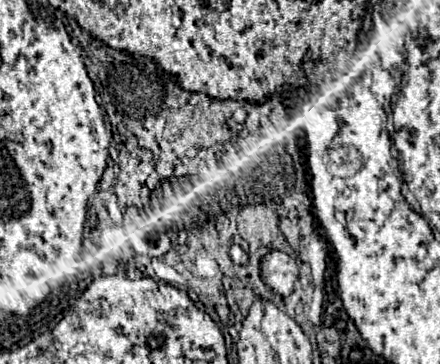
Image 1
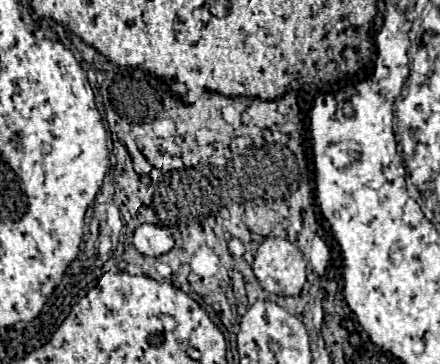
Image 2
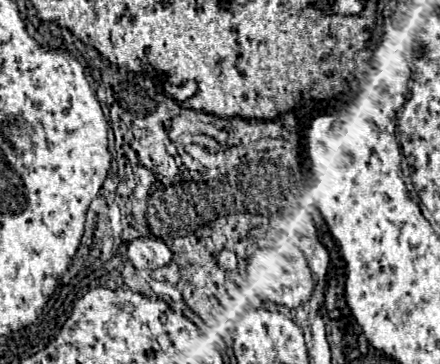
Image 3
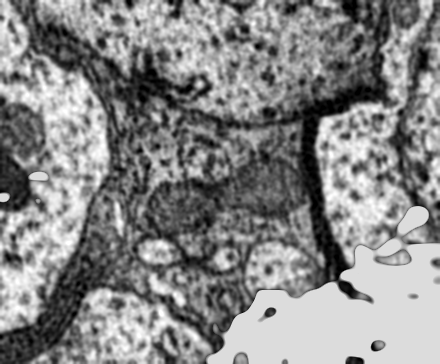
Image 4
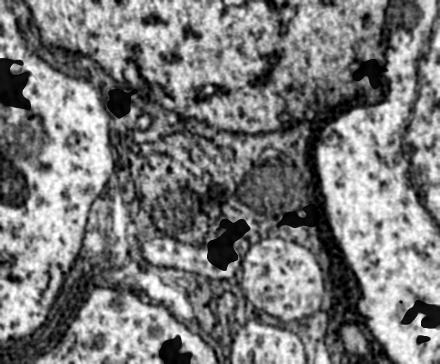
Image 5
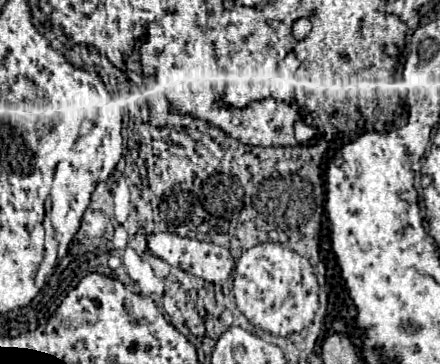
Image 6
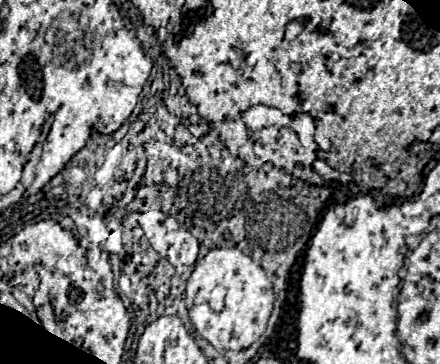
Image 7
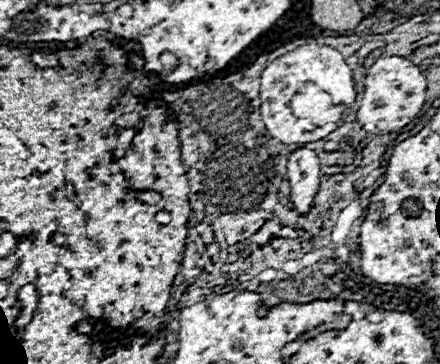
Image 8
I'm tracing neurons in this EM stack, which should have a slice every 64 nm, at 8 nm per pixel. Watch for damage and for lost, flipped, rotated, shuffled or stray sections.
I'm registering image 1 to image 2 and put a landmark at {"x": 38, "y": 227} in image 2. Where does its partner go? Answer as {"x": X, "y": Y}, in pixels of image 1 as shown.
{"x": 38, "y": 222}

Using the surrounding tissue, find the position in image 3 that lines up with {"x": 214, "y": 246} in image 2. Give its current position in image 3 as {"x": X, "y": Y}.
{"x": 207, "y": 258}

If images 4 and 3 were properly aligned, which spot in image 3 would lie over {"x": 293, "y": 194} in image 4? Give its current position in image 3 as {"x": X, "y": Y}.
{"x": 292, "y": 199}

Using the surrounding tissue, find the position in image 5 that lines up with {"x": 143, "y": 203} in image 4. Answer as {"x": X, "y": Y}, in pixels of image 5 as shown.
{"x": 143, "y": 203}

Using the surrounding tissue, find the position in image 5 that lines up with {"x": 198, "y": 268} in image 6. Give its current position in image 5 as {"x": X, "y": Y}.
{"x": 204, "y": 271}

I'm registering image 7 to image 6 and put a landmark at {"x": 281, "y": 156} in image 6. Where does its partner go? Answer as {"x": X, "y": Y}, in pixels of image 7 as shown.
{"x": 287, "y": 177}

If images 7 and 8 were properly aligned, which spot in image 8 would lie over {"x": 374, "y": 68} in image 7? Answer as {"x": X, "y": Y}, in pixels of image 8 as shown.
{"x": 23, "y": 151}

